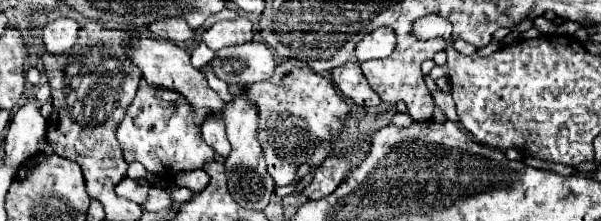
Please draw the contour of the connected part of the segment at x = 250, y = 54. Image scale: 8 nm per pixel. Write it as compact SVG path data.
M264 43L232 45L216 51L216 57L208 63L212 71L228 85L252 85L272 77L276 61L272 51Z

